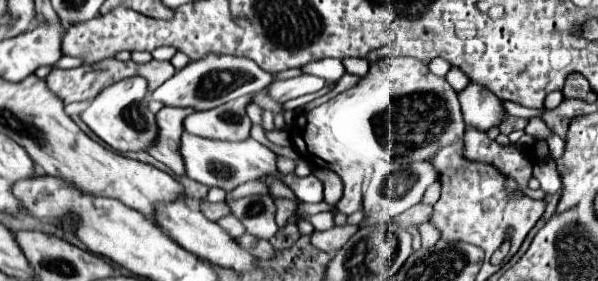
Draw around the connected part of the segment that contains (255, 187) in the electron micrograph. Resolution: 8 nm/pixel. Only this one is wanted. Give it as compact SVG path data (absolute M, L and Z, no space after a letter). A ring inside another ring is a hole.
M261 180L247 182L247 184L237 186L235 190L231 190L231 192L227 194L227 202L233 202L235 198L243 198L243 196L259 195L261 192L263 192L263 194L270 194L269 186L267 186L267 184L263 184Z

